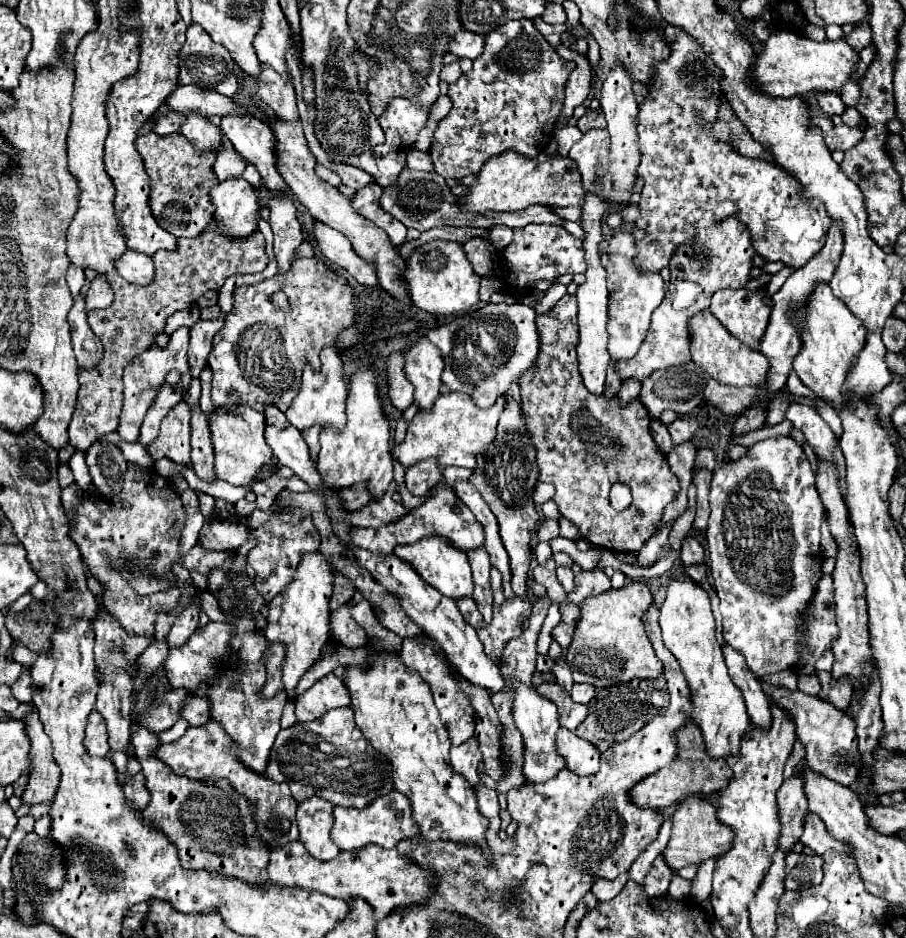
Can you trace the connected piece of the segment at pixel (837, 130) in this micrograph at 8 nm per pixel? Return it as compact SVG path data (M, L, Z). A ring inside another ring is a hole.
M827 115L825 117L815 117L813 123L825 131L825 143L829 143L829 149L835 151L847 151L849 147L857 145L857 139L861 137L861 131L857 127L849 127L845 123L835 125Z

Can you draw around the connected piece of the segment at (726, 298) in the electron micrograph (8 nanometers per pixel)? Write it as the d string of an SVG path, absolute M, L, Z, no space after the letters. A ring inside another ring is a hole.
M725 289L711 297L709 309L735 339L757 351L771 313L765 295L765 289Z

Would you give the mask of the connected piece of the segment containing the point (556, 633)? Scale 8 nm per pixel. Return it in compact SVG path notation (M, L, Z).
M559 623L555 629L553 629L553 639L555 641L559 641L559 645L563 647L563 649L567 649L569 647L569 643L571 643L571 639L573 639L573 631L575 631L575 627L573 625L567 625L567 623Z

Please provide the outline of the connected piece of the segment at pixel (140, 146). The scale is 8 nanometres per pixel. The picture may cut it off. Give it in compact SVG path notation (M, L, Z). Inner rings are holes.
M153 132L137 139L137 151L141 153L145 171L151 177L151 209L155 219L179 223L183 225L183 237L197 237L197 233L201 233L213 219L209 191L219 183L213 171L217 159L215 151L197 151L181 133L162 137Z

